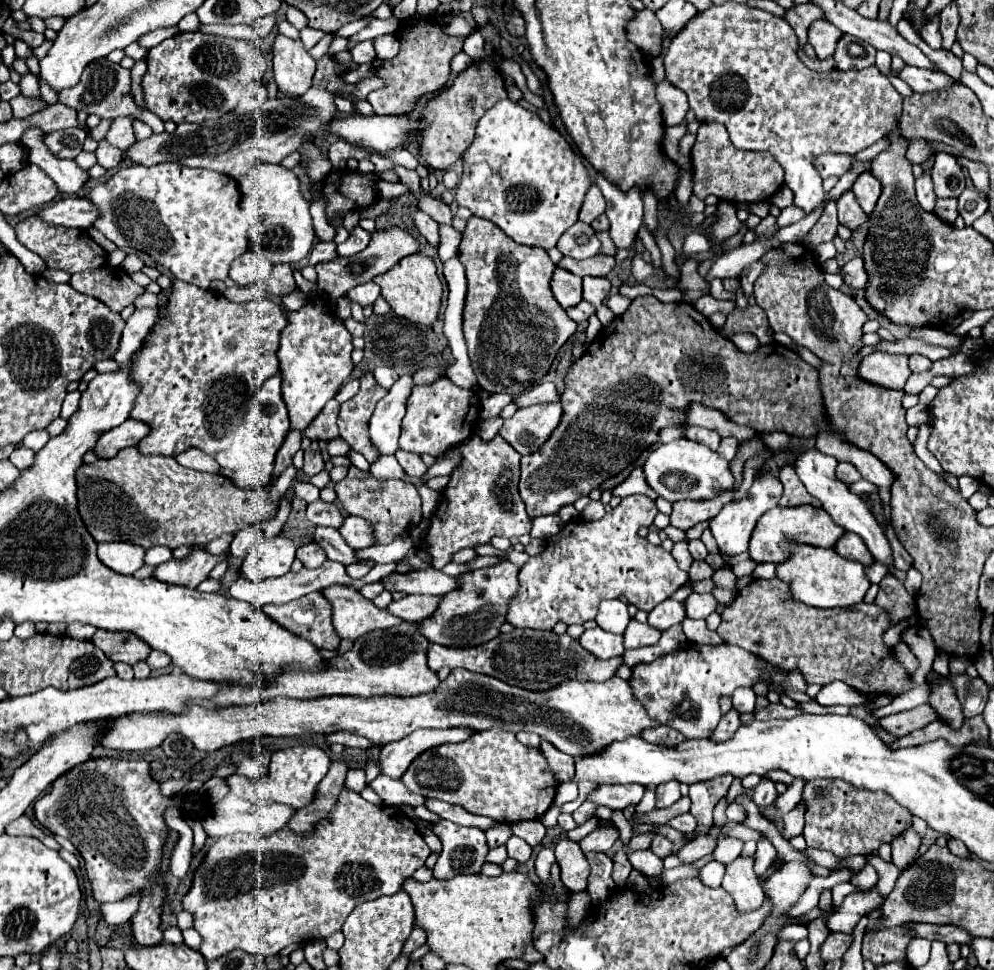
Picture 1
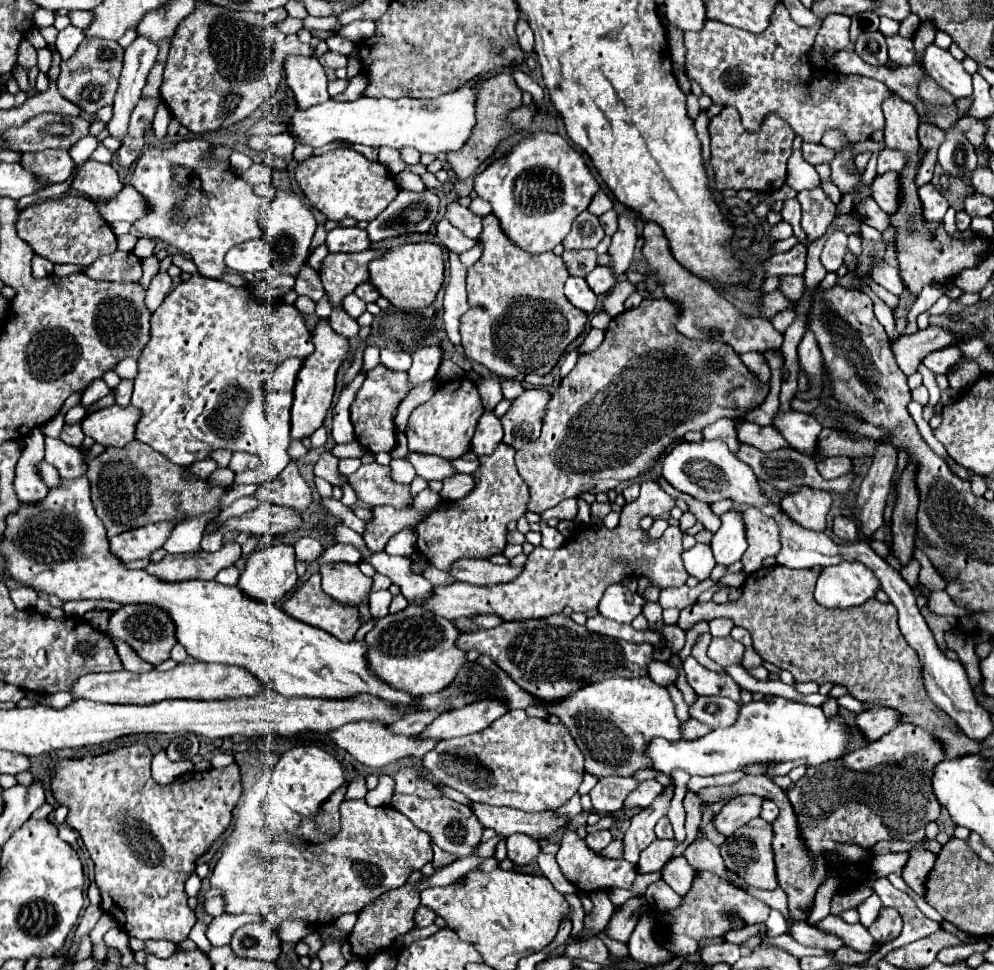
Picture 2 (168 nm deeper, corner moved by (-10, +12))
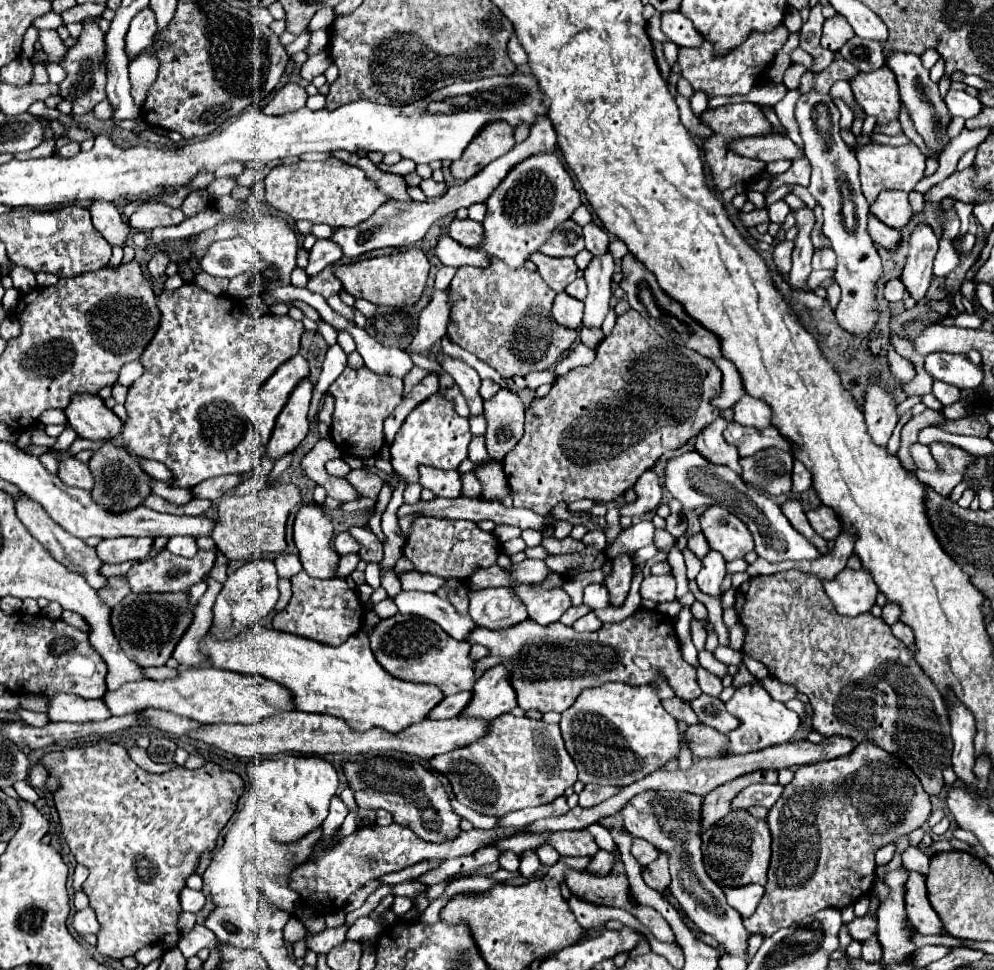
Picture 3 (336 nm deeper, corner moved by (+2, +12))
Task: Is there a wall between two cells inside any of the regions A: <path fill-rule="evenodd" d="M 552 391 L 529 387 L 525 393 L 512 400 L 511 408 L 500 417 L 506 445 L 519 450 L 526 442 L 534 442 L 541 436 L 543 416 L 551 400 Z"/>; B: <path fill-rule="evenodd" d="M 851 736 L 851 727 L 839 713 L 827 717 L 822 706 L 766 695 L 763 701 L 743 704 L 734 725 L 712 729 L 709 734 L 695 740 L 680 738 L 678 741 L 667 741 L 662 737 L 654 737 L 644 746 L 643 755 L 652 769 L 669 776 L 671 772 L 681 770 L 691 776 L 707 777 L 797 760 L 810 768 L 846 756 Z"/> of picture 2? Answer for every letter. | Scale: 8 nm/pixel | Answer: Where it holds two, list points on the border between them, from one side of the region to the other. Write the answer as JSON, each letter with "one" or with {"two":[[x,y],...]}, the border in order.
{"A":"one","B":"one"}

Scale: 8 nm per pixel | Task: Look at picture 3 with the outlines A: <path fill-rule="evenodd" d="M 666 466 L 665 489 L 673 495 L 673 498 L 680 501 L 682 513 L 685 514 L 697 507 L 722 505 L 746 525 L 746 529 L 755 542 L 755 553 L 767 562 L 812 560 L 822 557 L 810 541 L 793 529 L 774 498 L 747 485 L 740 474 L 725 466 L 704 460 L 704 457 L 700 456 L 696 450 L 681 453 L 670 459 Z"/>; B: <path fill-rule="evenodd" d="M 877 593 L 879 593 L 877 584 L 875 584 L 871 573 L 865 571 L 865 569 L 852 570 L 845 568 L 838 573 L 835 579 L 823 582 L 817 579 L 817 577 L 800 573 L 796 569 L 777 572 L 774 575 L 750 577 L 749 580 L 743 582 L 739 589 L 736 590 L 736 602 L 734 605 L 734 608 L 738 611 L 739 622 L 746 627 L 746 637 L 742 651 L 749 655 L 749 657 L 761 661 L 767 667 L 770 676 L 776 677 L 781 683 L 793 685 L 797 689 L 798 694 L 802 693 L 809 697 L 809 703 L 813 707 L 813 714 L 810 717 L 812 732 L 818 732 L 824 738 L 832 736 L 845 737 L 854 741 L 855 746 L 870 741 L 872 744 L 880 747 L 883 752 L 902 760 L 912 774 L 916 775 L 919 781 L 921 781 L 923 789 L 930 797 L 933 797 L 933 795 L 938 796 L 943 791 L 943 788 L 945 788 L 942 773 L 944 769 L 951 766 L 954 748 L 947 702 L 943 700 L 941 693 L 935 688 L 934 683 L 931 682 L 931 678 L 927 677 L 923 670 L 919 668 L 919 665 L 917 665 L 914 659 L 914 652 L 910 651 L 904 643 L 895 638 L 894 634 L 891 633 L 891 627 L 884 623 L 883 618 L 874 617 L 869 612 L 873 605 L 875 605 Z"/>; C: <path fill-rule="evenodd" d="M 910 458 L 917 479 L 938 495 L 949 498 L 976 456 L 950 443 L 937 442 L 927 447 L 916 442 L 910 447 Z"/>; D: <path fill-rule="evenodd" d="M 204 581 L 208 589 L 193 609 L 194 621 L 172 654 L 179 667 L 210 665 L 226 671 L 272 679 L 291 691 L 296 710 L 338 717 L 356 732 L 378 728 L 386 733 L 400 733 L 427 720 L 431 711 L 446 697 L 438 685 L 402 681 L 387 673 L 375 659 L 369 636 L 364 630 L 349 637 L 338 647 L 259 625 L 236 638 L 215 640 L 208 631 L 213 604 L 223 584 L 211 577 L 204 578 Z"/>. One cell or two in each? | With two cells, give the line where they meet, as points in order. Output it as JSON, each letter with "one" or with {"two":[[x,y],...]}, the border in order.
{"A":"one","B":{"two":[[822,582],[824,592],[839,613],[855,616],[861,612],[868,612]]},"C":{"two":[[929,446],[929,452],[935,463],[935,468],[915,469]]},"D":{"two":[[207,633],[202,638],[200,645],[209,664]]}}

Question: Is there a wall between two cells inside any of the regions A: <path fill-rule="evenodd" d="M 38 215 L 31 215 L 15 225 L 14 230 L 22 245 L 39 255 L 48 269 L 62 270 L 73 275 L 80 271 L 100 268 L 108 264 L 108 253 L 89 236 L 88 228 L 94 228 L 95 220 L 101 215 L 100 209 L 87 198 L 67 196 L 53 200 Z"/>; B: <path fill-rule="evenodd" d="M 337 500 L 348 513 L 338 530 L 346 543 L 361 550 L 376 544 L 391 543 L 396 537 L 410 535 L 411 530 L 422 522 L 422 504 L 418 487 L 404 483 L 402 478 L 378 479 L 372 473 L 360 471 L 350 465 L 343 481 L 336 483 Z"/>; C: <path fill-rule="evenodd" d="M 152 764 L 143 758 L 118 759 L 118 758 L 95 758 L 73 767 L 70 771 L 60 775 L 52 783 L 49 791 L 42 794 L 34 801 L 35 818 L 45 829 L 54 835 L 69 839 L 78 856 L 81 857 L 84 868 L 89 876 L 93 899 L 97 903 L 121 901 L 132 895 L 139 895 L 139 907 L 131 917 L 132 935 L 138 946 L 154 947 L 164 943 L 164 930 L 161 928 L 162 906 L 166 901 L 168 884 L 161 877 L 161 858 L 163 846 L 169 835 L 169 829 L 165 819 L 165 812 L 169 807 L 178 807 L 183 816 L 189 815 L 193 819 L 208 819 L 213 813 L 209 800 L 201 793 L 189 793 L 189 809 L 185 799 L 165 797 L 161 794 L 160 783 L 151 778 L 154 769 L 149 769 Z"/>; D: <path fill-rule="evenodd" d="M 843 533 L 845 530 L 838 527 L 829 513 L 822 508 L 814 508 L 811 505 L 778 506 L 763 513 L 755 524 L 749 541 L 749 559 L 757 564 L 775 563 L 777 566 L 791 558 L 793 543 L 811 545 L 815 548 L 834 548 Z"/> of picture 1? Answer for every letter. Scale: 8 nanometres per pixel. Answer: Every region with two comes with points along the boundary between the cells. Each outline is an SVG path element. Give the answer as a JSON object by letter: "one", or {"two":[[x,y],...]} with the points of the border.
{"A":{"two":[[37,215],[47,223],[85,229]]},"B":{"two":[[348,515],[352,514],[364,518],[372,527],[373,539],[376,543]]},"C":"one","D":"one"}

